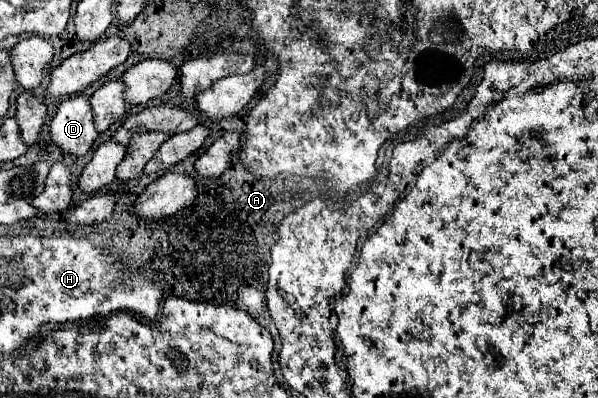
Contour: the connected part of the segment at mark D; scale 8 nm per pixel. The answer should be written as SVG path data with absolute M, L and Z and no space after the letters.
M76 94L64 100L50 124L52 140L68 154L86 154L94 144L98 130L90 112L90 96Z

